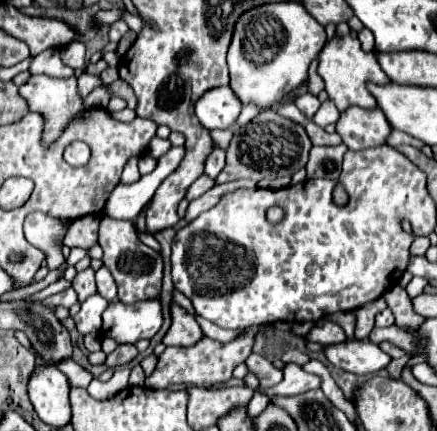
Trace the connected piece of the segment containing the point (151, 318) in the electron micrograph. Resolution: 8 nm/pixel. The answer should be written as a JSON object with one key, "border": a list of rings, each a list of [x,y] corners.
{"border":[[[145,299],[145,301],[131,303],[131,305],[125,305],[121,301],[111,301],[109,307],[105,309],[102,319],[101,335],[113,337],[117,343],[137,343],[141,339],[153,339],[153,335],[163,325],[161,301],[159,299]]]}

